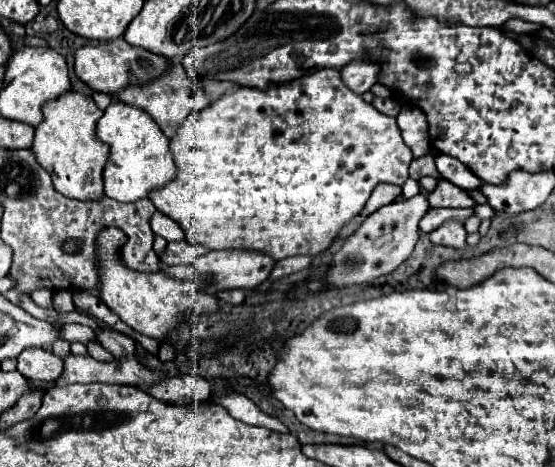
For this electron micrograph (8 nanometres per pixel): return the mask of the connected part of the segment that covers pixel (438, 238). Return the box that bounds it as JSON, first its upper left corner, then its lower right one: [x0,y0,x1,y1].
[429,223,467,249]

